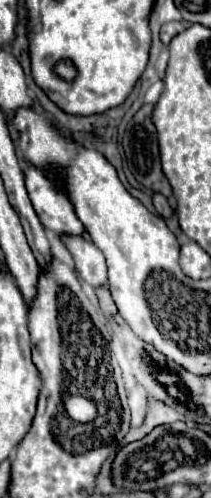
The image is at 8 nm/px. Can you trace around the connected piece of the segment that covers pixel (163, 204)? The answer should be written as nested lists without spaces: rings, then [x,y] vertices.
[[[155,193],[155,195],[153,195],[153,205],[155,205],[157,213],[159,213],[163,219],[171,219],[171,217],[173,217],[173,209],[169,207],[169,203],[167,203],[167,199],[165,199],[163,195]]]

